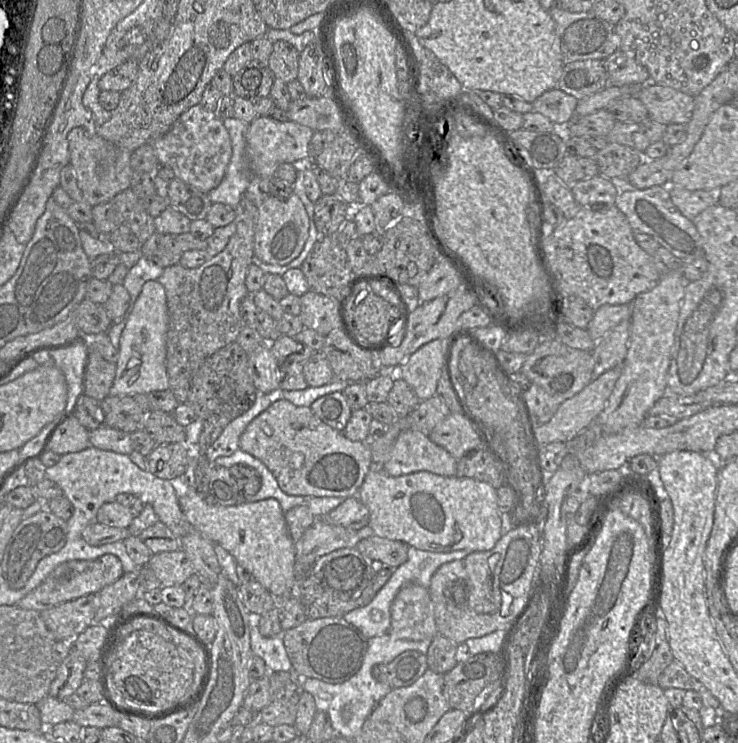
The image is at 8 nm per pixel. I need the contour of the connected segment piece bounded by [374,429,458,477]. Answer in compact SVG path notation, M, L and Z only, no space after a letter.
M409 429L409 430L403 431L398 436L398 438L396 439L396 441L394 443L394 446L393 446L393 449L392 449L392 452L391 452L391 455L390 455L389 459L384 464L382 464L381 466L374 466L374 467L380 467L386 474L388 474L390 476L393 476L393 477L398 477L398 476L418 472L418 471L428 471L428 472L431 472L431 473L434 473L434 474L437 474L437 475L440 475L440 476L456 476L457 461L458 460L455 459L447 450L445 450L443 447L441 447L441 446L435 444L434 442L432 442L428 435L426 435L423 432L418 431L418 430L410 430Z

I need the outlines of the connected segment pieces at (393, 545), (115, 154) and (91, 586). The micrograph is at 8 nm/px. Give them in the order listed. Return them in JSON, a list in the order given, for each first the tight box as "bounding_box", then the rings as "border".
[{"bounding_box":[357,536,408,568],"border":[[[376,536],[362,539],[357,550],[373,564],[396,568],[407,560],[408,546],[401,541]]]},{"bounding_box":[68,127,133,207],"border":[[[82,127],[73,128],[68,134],[70,164],[74,168],[83,199],[92,207],[111,201],[120,192],[129,189],[133,169],[129,152],[119,148],[99,135],[89,135]]]},{"bounding_box":[16,554,123,611],"border":[[[105,554],[94,560],[66,561],[59,564],[38,587],[25,595],[16,605],[23,609],[43,611],[90,593],[98,593],[123,574],[122,563],[113,554]]]}]

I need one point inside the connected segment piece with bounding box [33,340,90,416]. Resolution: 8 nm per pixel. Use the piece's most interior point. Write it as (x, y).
(71, 360)

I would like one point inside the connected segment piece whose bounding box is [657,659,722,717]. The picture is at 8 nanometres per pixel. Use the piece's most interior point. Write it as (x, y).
(674, 676)

